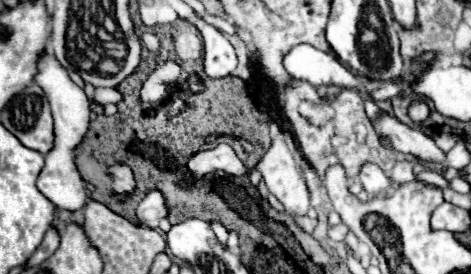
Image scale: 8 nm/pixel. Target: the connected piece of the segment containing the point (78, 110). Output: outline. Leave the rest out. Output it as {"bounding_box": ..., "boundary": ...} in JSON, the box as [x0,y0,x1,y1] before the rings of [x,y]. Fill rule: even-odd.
{"bounding_box":[36,54,90,210],"boundary":[[[44,54],[40,60],[40,68],[36,74],[36,84],[44,88],[44,94],[50,100],[52,106],[52,116],[54,116],[54,148],[46,154],[46,164],[38,176],[38,190],[56,204],[60,210],[78,210],[86,204],[86,182],[82,180],[78,168],[76,168],[76,148],[82,144],[88,126],[90,126],[90,108],[88,108],[88,98],[84,90],[80,90],[60,68],[60,62]]]}

